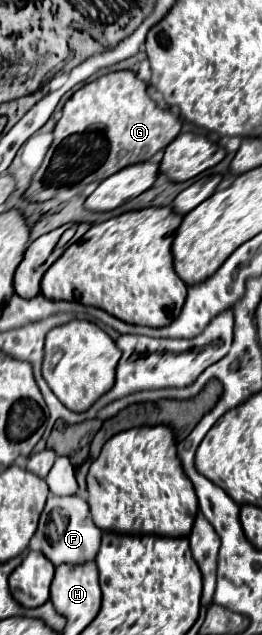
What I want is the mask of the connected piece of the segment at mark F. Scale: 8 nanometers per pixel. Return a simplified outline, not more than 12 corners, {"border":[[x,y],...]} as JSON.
{"border":[[78,493],[50,495],[36,537],[54,565],[92,561],[102,531]]}

